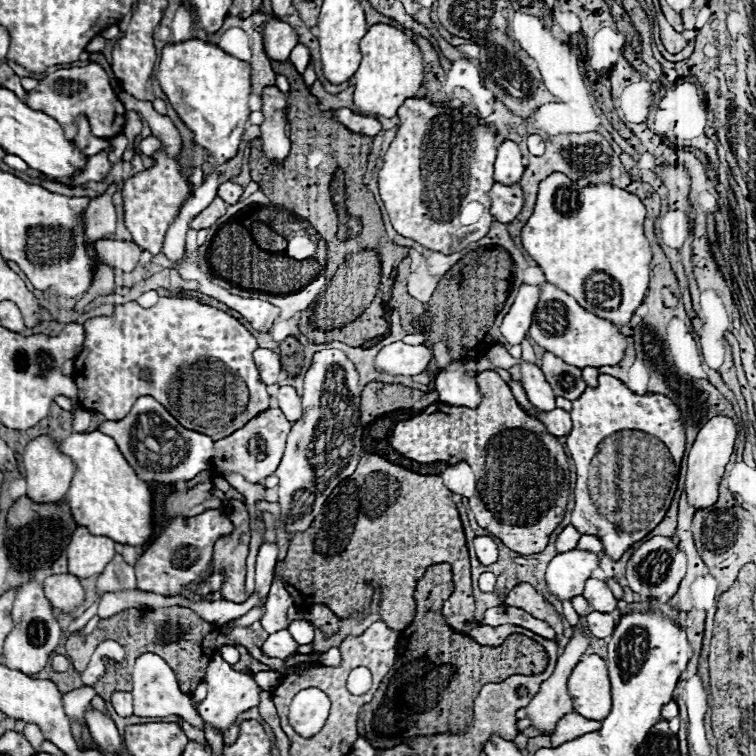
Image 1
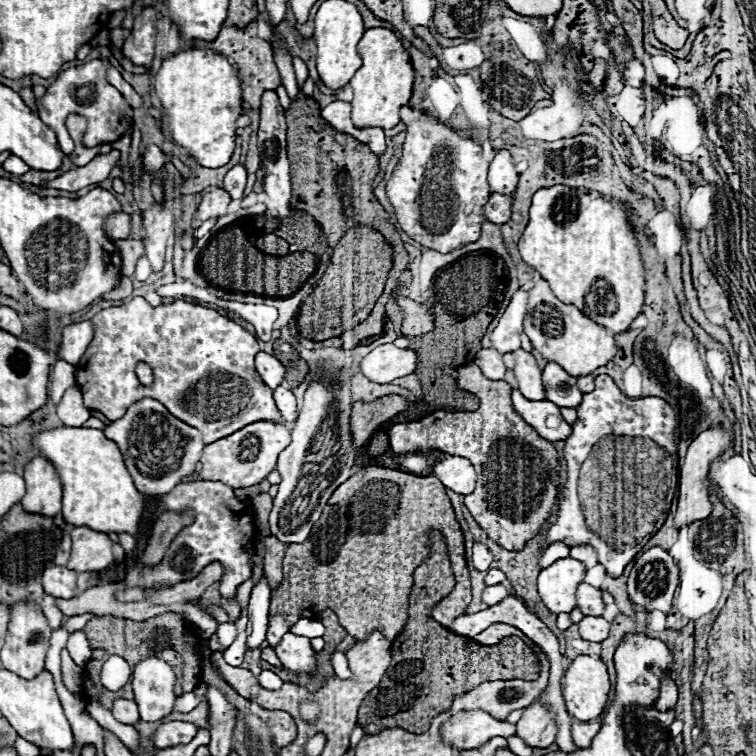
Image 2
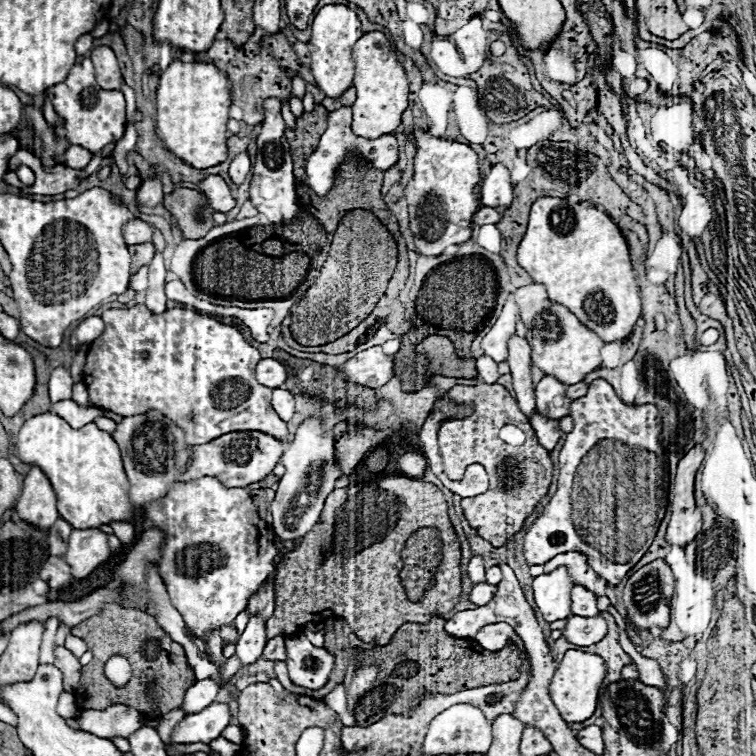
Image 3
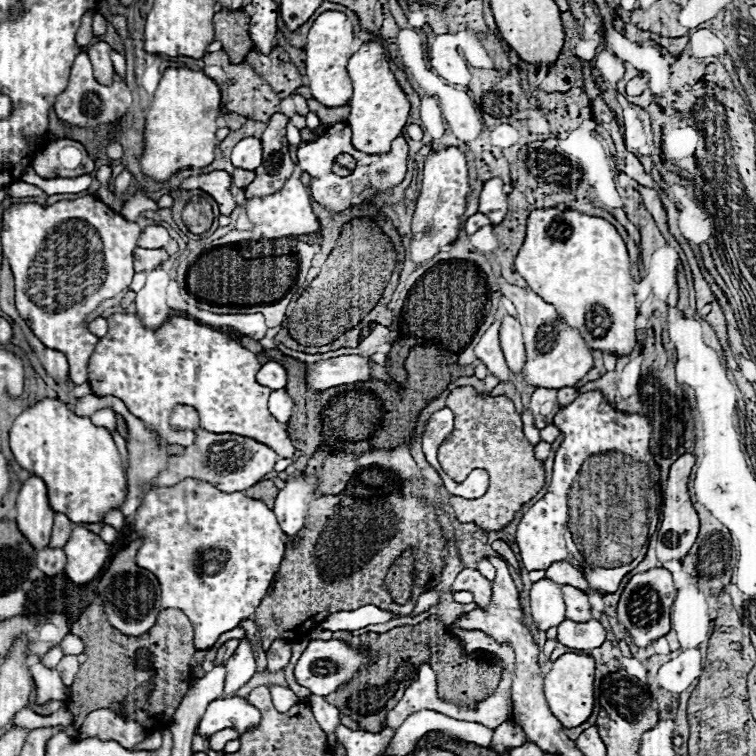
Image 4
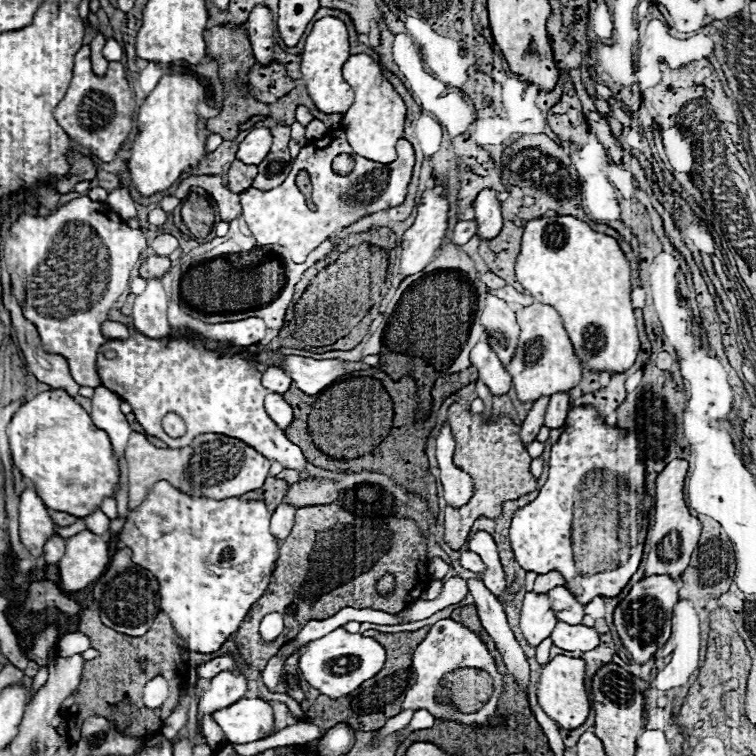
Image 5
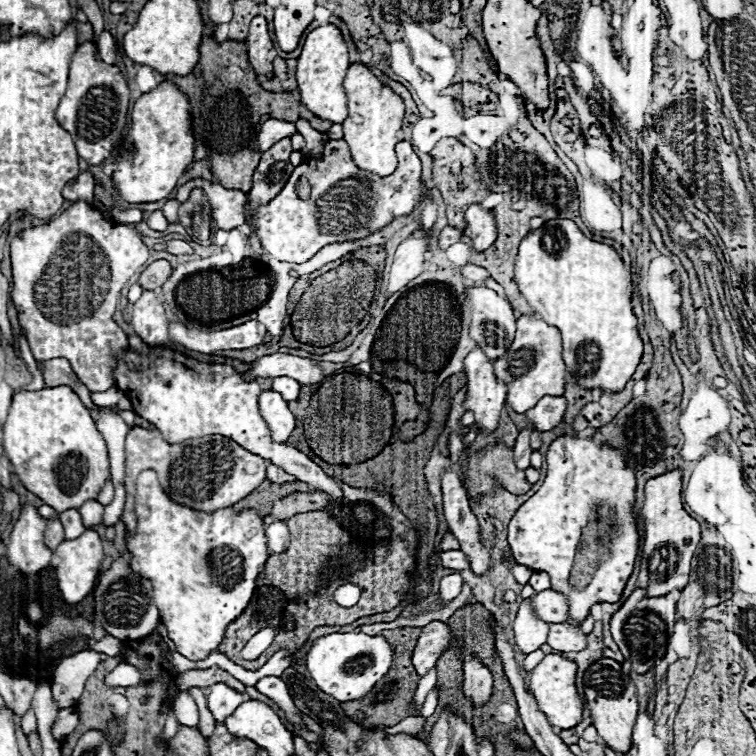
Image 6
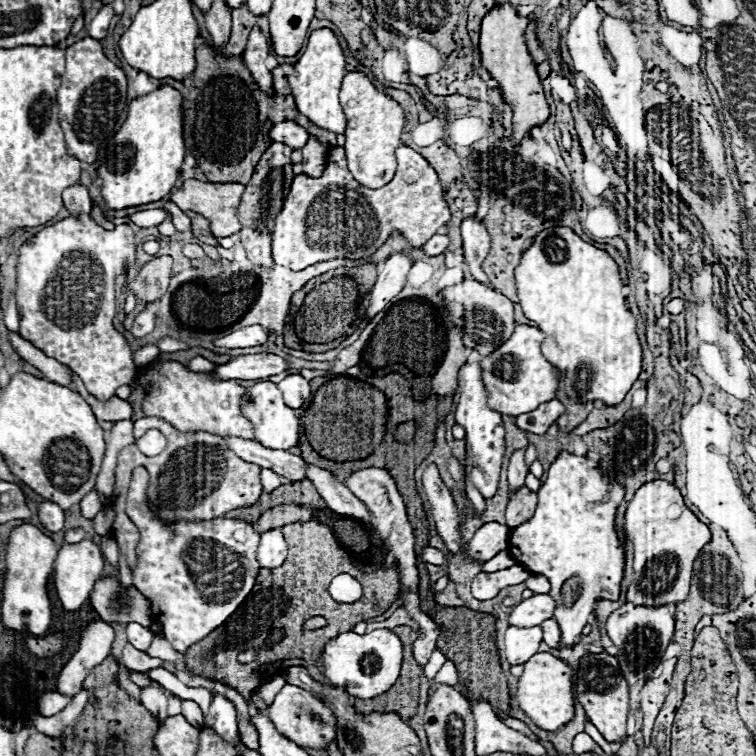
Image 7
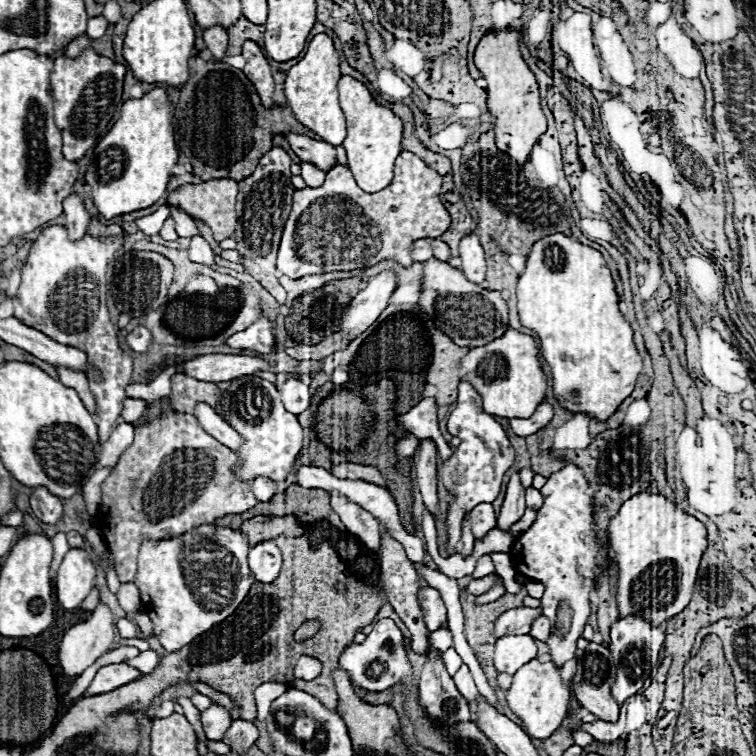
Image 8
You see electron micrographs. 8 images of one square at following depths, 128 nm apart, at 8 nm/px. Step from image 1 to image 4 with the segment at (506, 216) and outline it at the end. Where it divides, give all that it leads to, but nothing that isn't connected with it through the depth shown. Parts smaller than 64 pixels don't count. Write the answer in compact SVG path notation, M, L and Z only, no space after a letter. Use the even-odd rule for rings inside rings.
M476 212L474 216L470 216L468 220L466 220L466 224L464 224L464 232L468 234L468 236L472 236L478 228L482 228L482 226L488 226L490 224L490 220L484 216L484 214L480 214L480 212Z

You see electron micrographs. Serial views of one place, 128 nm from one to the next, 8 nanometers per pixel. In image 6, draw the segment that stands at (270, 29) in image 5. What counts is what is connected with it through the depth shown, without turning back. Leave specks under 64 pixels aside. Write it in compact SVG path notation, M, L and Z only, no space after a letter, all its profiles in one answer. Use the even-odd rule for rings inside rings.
M254 16L252 18L246 44L248 44L250 64L256 70L256 74L270 74L272 72L272 62L268 62L266 54L272 48L272 40L270 40L268 22L266 22L264 16Z

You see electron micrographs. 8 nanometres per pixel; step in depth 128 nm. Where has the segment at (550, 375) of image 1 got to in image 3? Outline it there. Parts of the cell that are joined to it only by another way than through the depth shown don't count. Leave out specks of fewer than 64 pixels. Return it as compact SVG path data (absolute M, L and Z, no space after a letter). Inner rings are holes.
M544 376L536 384L536 408L552 420L568 416L572 400L566 396L566 390L568 386L564 382L556 380L554 376Z

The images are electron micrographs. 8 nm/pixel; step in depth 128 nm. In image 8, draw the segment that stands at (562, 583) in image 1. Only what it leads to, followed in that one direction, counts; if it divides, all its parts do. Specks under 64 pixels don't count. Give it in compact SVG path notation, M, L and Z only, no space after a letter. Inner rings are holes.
M506 634L498 638L494 666L498 672L514 674L518 668L536 658L536 640L530 634Z

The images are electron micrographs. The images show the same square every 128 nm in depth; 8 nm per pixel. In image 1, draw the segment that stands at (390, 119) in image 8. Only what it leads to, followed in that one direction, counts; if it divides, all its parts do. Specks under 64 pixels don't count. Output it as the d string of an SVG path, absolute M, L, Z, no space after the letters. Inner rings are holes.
M388 24L370 26L368 34L360 42L360 50L362 50L362 64L352 78L356 86L354 104L358 112L366 116L392 118L396 110L404 104L404 100L412 98L422 86L424 80L422 52L412 42L412 38L408 38L402 30Z

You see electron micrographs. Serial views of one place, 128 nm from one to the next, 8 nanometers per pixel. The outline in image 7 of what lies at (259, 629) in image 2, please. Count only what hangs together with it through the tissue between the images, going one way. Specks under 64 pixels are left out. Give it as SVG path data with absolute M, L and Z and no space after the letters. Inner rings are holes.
M214 694L212 698L212 704L210 704L210 712L204 720L204 728L210 728L214 732L218 732L224 740L230 740L232 744L236 744L236 738L238 738L238 712L234 708L234 704L220 696L220 694Z

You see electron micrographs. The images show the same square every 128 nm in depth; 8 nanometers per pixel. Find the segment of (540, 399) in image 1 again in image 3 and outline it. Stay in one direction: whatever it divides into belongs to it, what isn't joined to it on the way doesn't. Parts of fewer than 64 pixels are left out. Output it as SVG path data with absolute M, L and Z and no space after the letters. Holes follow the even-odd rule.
M512 336L508 342L508 364L514 376L514 390L520 410L528 416L532 414L536 402L534 402L534 382L532 382L532 350L530 344L520 338Z

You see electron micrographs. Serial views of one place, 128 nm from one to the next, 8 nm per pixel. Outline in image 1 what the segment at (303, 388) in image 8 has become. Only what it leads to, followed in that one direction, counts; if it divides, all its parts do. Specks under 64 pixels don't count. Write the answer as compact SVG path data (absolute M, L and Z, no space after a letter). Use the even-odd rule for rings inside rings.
M256 348L254 350L254 362L260 370L260 376L266 384L276 384L280 376L280 360L272 350L266 348Z

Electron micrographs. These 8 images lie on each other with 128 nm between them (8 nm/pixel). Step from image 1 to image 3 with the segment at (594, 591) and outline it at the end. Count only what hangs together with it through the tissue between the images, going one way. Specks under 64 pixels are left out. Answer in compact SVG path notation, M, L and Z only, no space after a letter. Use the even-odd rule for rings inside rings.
M584 586L572 588L572 614L574 616L598 616L596 594Z

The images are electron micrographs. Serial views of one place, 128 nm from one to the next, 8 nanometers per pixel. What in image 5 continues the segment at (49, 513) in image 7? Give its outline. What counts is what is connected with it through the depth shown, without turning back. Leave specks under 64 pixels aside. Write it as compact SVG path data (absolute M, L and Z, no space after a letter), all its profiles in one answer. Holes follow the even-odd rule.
M52 536L52 538L44 544L42 558L44 558L44 562L50 566L50 564L58 564L62 556L64 556L64 538Z

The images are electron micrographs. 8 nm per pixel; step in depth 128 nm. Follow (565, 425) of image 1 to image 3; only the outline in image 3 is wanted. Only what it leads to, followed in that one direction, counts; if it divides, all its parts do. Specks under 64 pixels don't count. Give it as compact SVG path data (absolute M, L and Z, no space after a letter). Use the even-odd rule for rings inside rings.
M534 410L530 414L530 424L532 428L536 430L536 436L538 436L538 442L546 448L546 450L552 450L556 446L556 442L564 436L564 432L560 430L558 426L558 420L550 420L546 418L544 414L540 414L538 410Z

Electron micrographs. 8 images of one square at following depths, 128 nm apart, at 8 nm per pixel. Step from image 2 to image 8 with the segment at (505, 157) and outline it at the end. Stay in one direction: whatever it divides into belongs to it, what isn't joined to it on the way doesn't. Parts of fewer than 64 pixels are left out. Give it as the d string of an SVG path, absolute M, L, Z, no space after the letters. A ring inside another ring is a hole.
M470 232L460 240L460 258L462 258L462 272L470 282L480 284L486 278L486 262L480 238Z

